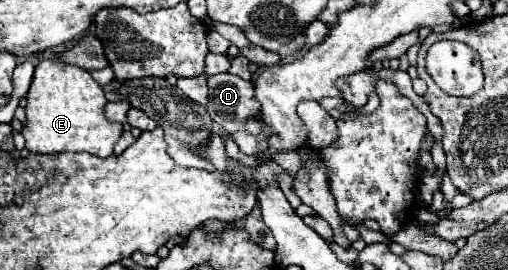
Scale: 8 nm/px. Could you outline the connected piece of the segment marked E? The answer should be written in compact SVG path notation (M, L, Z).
M50 54L38 62L26 100L26 124L22 136L26 138L26 148L30 152L88 152L108 158L122 134L120 122L112 122L104 114L108 100L102 86L88 70L62 62L60 54Z

